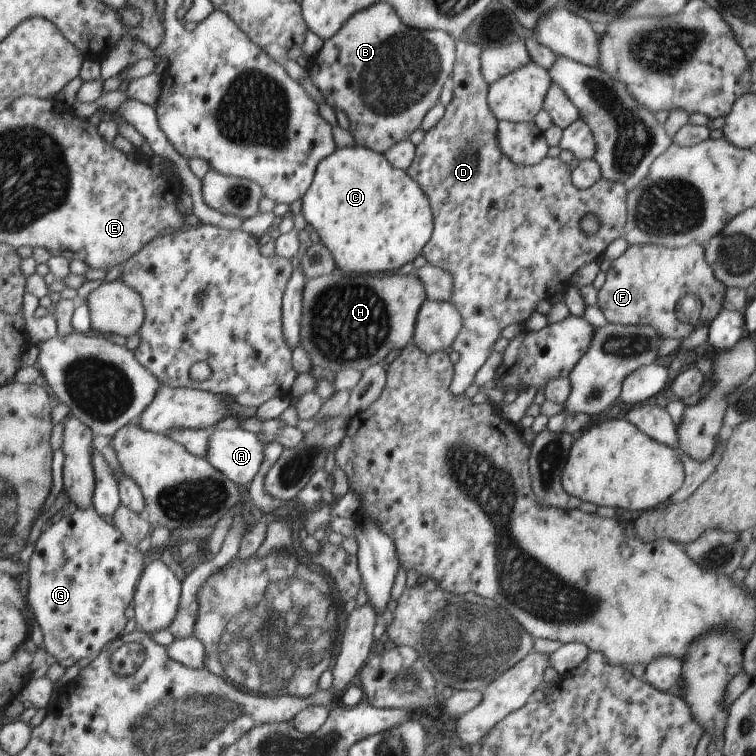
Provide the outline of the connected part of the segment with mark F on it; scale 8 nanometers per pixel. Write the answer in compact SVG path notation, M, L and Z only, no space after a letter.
M656 244L629 246L619 258L616 258L606 279L598 291L596 305L607 322L624 325L648 324L658 330L662 338L683 340L694 332L695 326L680 323L676 317L676 304L687 294L698 296L702 303L700 322L710 324L722 310L724 292L727 288L714 278L713 268L704 258L705 245L688 244L682 248L668 248Z

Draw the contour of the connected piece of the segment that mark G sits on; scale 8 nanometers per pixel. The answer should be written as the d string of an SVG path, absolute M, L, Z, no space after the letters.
M94 507L88 510L77 508L71 516L62 517L44 530L36 542L26 574L28 602L42 630L46 653L56 657L56 663L64 668L70 668L84 658L94 658L110 640L124 632L126 608L132 604L136 580L141 580L140 574L145 570L142 552L136 556L136 548L124 542L123 534L96 511Z

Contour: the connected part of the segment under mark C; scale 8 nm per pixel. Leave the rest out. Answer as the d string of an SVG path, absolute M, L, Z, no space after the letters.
M358 144L346 148L337 148L330 156L323 158L316 166L314 178L306 191L306 194L301 198L302 216L306 219L309 226L309 230L314 230L319 238L320 243L326 245L326 248L332 254L335 266L338 267L341 272L345 274L356 274L356 272L362 272L362 275L368 274L368 272L390 272L390 270L399 270L404 264L408 262L414 262L416 258L422 252L422 248L428 244L430 237L433 233L433 214L429 202L429 198L426 198L426 194L421 189L421 186L413 179L404 169L394 168L386 157L379 152L364 148Z

